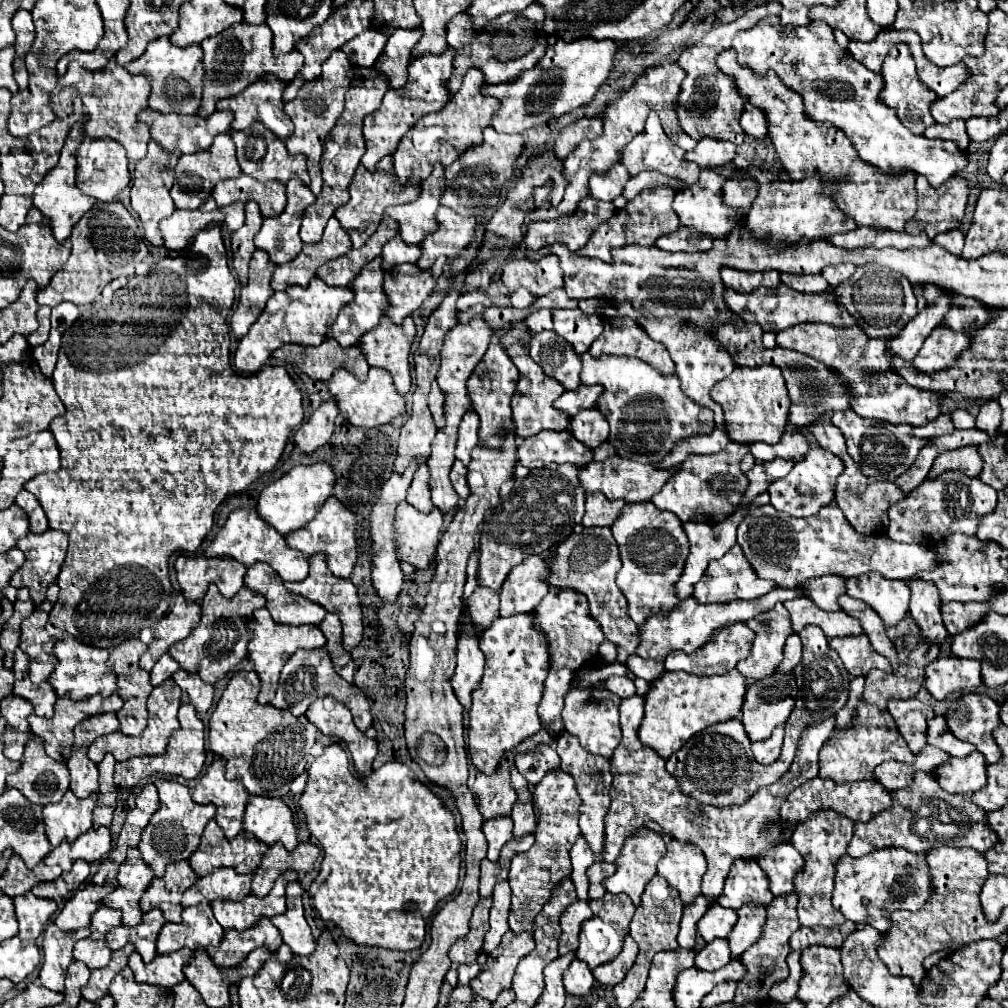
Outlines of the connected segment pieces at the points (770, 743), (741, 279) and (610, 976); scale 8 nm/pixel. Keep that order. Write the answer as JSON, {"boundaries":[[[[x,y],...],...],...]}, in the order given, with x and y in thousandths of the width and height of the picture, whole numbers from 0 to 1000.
{"boundaries":[[[[772,720],[762,734],[758,734],[758,736],[748,736],[748,738],[746,738],[748,754],[750,754],[752,758],[764,758],[764,756],[768,756],[768,752],[772,752],[772,748],[774,748],[776,732],[778,732],[778,722]]],[[[716,266],[716,280],[728,288],[734,288],[742,284],[742,274],[734,274],[734,270],[728,266]]],[[[621,929],[617,944],[609,952],[605,952],[605,954],[593,958],[591,962],[587,962],[587,966],[589,966],[589,970],[595,976],[609,978],[609,976],[617,974],[617,970],[621,968],[621,964],[629,958],[631,948],[633,948],[633,938],[631,938],[631,935],[625,929]]]]}

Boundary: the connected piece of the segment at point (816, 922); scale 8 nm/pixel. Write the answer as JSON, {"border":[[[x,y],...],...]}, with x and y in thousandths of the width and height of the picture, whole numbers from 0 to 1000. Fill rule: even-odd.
{"border":[[[813,804],[812,808],[806,808],[798,815],[792,815],[786,837],[798,851],[798,861],[788,869],[788,885],[792,887],[792,909],[796,919],[831,919],[839,911],[823,897],[825,881],[827,881],[827,855],[839,845],[839,839],[845,831],[847,815],[839,812],[837,808],[831,808],[827,804]]]}

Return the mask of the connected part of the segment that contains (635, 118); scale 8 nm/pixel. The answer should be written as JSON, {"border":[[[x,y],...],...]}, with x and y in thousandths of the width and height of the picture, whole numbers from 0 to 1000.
{"border":[[[657,63],[657,65],[649,65],[649,67],[641,67],[639,75],[633,75],[629,85],[619,91],[615,95],[615,99],[603,103],[601,111],[599,111],[599,133],[591,139],[577,139],[571,147],[571,151],[567,151],[562,161],[560,161],[560,175],[563,179],[563,187],[562,187],[562,192],[560,192],[560,198],[554,202],[554,204],[546,204],[546,196],[544,196],[544,190],[546,190],[546,183],[538,185],[532,188],[532,194],[530,194],[530,200],[532,200],[532,206],[528,210],[522,212],[522,218],[520,218],[520,224],[518,228],[522,230],[522,224],[528,220],[528,218],[550,218],[554,214],[562,214],[562,212],[569,212],[571,208],[571,202],[581,196],[581,181],[585,177],[587,171],[593,171],[593,169],[603,169],[603,165],[607,165],[609,161],[613,161],[613,149],[617,149],[617,145],[621,145],[631,133],[637,131],[637,125],[639,125],[639,119],[643,117],[643,109],[649,109],[653,115],[655,115],[655,121],[663,133],[663,137],[667,141],[671,141],[675,147],[679,149],[685,149],[690,141],[683,137],[683,133],[677,131],[677,127],[673,125],[673,115],[671,115],[671,99],[673,99],[673,89],[675,89],[675,83],[677,83],[677,77],[679,77],[679,69],[673,65],[673,63]]]}

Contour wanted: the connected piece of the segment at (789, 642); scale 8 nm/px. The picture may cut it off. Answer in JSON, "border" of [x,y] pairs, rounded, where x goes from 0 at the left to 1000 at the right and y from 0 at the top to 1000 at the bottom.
{"border":[[[786,629],[780,633],[780,641],[778,641],[778,655],[774,657],[774,661],[770,663],[770,667],[774,669],[782,669],[788,665],[788,661],[794,657],[796,651],[796,637],[792,629]]]}

